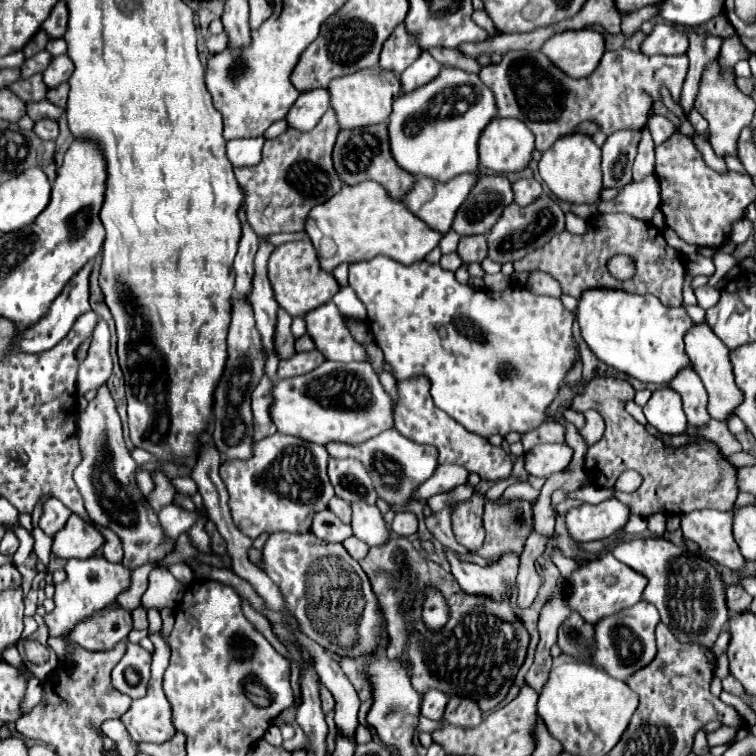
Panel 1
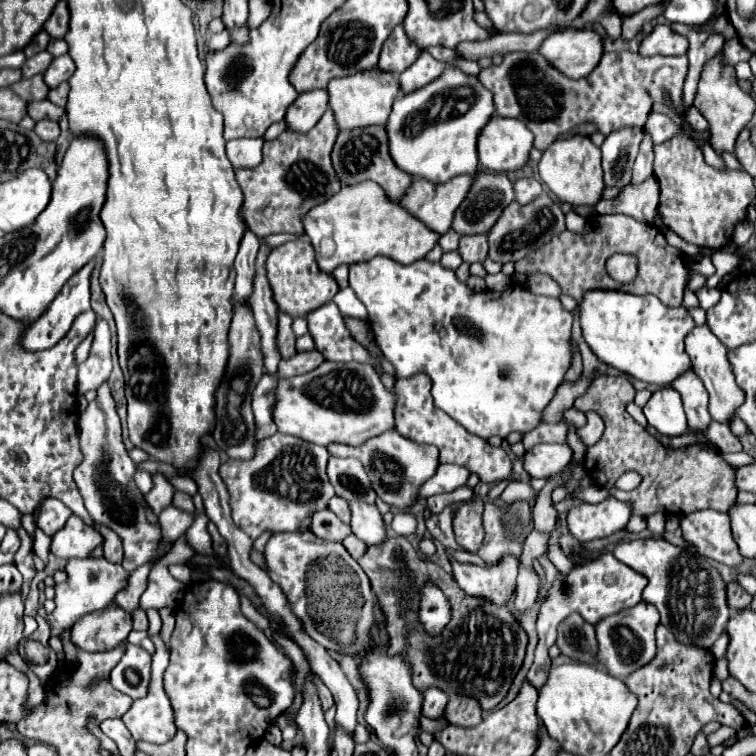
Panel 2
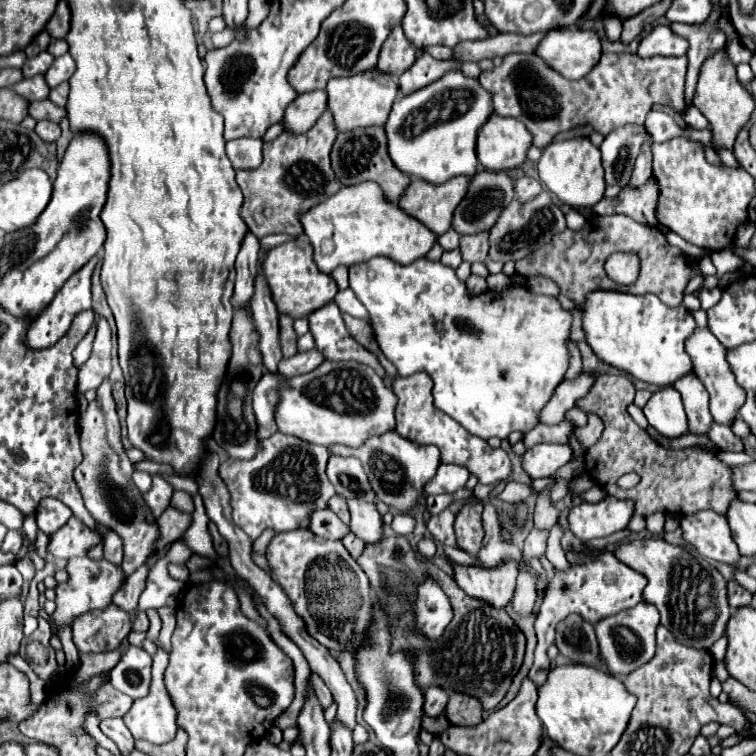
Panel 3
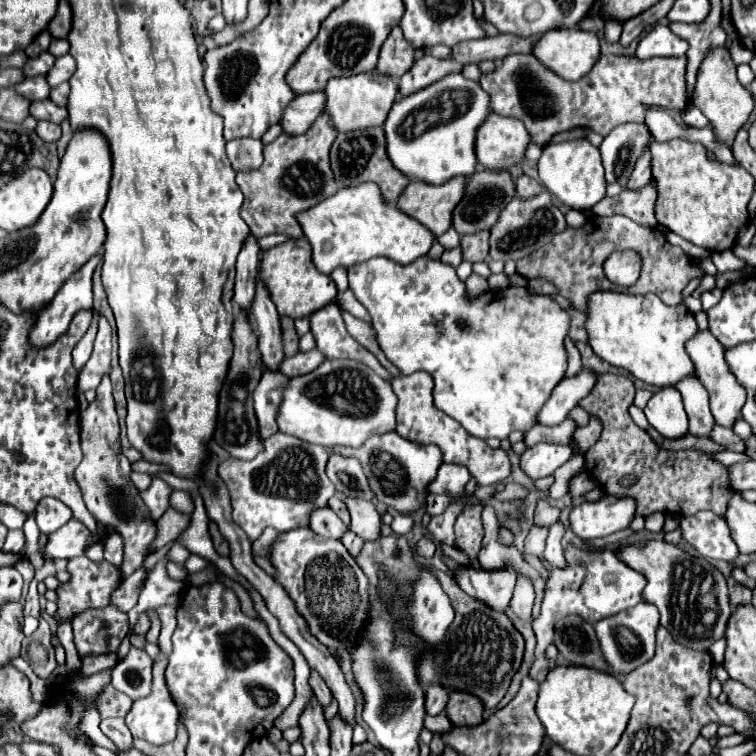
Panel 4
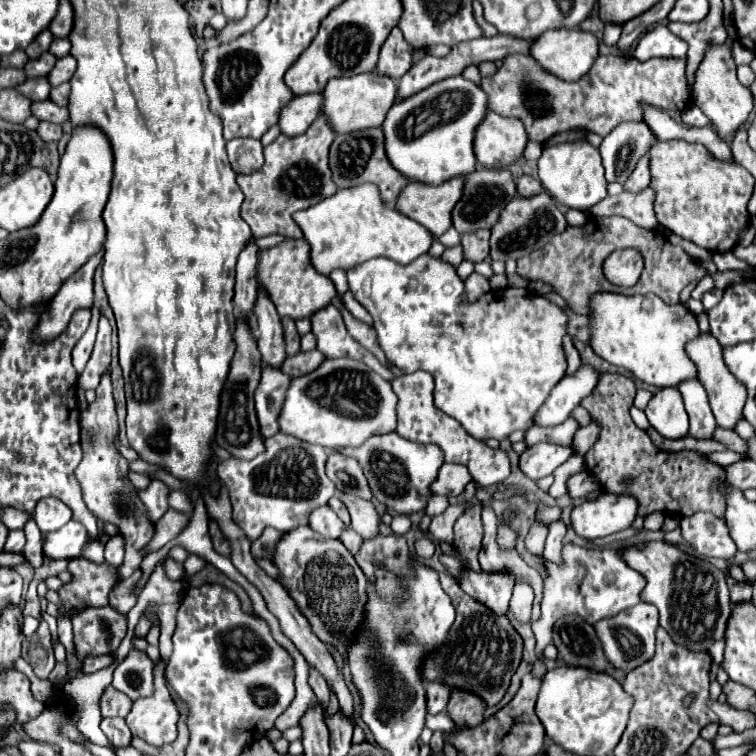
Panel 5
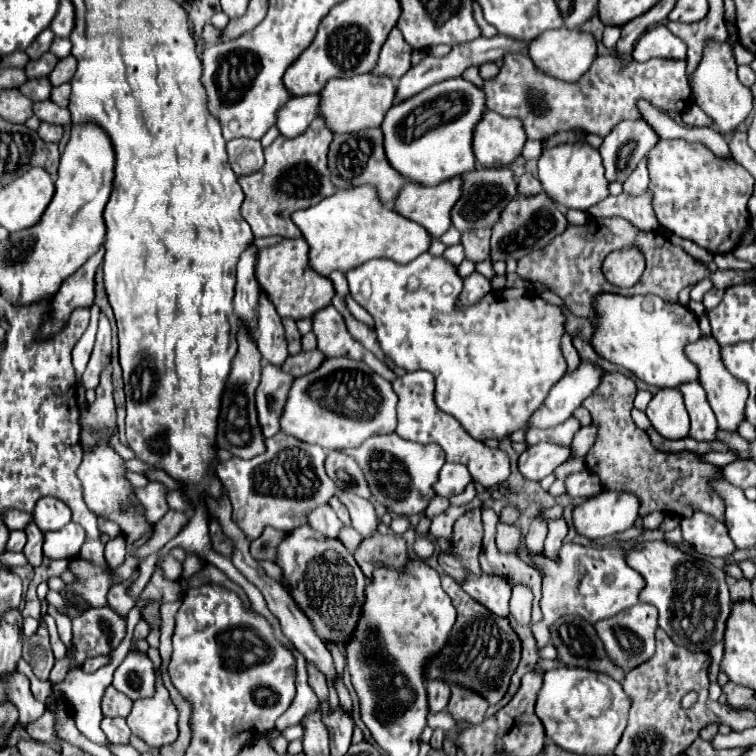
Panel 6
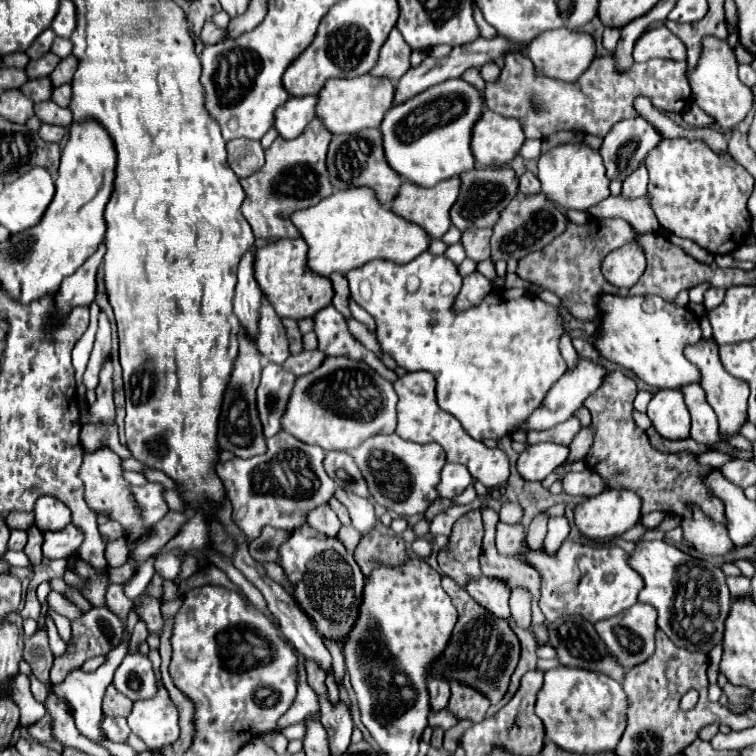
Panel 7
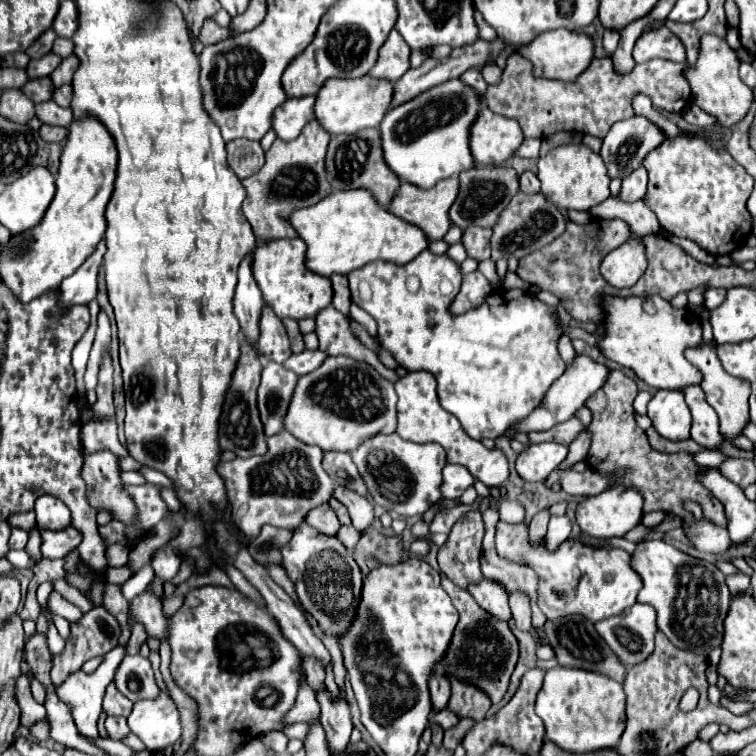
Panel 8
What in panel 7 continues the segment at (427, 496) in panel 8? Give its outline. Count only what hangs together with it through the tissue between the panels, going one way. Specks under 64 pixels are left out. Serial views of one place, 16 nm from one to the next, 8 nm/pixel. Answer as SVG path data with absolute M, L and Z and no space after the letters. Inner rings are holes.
M378 434L372 436L370 442L372 444L362 444L352 450L350 456L356 460L374 502L402 518L424 514L426 508L440 496L436 486L440 484L440 472L446 464L444 448L440 448L440 444L412 444L402 440L398 434Z

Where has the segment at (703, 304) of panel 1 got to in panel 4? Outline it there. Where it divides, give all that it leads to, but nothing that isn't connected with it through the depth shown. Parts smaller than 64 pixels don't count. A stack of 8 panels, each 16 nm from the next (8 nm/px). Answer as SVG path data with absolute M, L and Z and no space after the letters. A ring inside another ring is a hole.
M720 288L704 292L702 294L702 306L704 306L704 310L710 310L712 306L716 306L720 302L720 298L722 298L722 290Z

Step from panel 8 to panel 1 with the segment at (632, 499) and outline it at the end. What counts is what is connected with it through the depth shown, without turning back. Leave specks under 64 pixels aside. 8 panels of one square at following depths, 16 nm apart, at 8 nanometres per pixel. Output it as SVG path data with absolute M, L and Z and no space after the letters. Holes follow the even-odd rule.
M616 498L600 504L580 504L566 514L566 526L574 540L590 542L608 538L622 530L630 518L630 508Z

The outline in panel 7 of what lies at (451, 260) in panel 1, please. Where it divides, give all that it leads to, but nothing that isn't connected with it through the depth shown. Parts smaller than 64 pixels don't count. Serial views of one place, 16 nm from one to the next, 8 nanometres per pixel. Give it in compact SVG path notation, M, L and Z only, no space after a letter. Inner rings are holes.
M454 244L450 246L446 252L444 252L446 258L450 258L454 264L460 264L464 258L466 258L466 252L464 252L464 246L462 244Z

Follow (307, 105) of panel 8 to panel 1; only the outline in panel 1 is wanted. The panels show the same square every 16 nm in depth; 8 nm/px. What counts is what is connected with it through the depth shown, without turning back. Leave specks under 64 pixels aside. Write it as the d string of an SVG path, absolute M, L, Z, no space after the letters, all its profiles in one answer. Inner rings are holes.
M318 88L318 90L304 92L298 96L298 100L288 110L286 122L290 128L298 132L308 132L318 124L320 116L328 110L328 106L330 106L328 90Z

